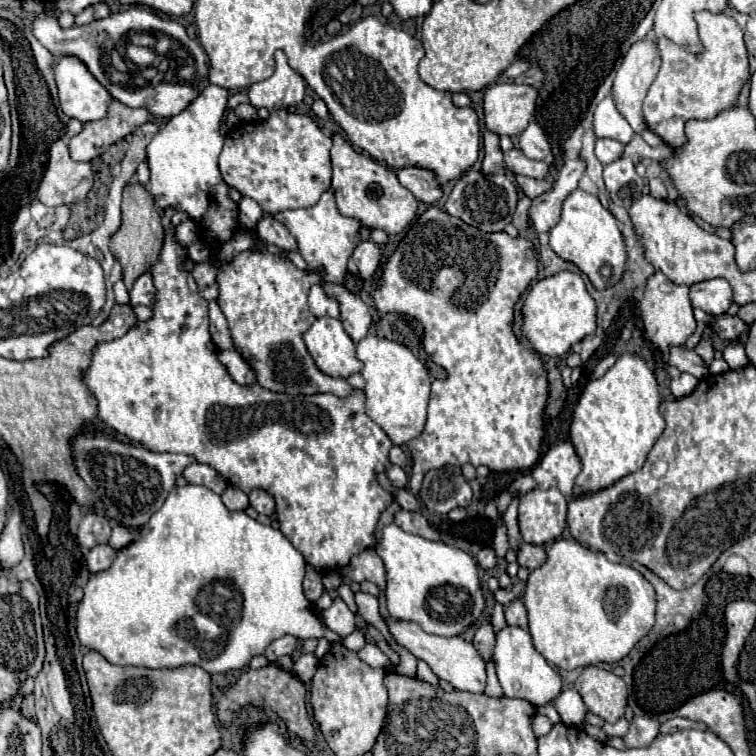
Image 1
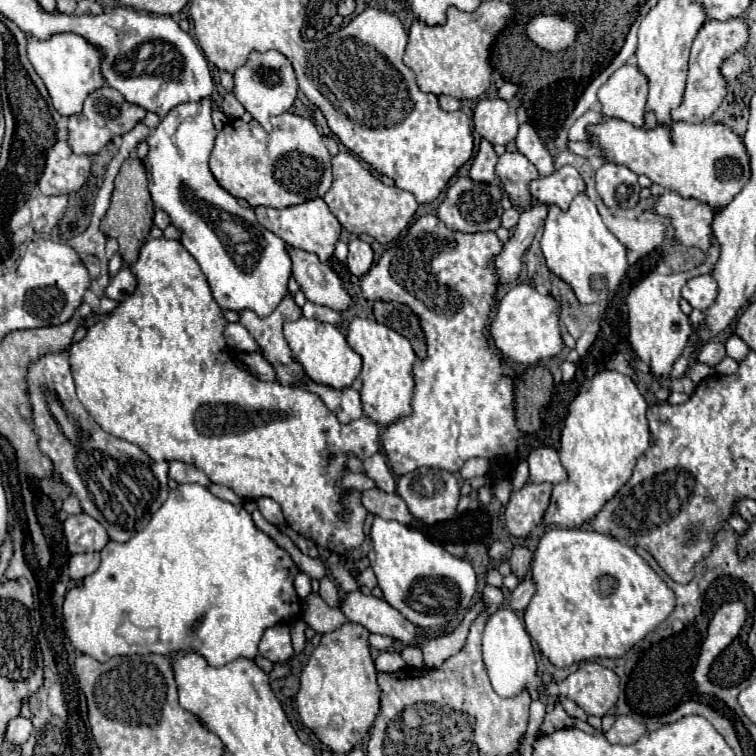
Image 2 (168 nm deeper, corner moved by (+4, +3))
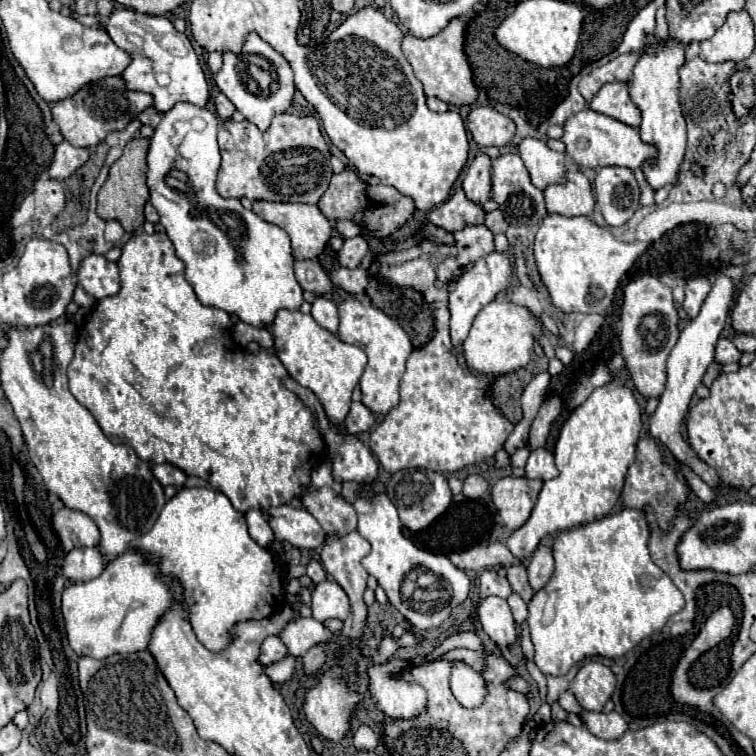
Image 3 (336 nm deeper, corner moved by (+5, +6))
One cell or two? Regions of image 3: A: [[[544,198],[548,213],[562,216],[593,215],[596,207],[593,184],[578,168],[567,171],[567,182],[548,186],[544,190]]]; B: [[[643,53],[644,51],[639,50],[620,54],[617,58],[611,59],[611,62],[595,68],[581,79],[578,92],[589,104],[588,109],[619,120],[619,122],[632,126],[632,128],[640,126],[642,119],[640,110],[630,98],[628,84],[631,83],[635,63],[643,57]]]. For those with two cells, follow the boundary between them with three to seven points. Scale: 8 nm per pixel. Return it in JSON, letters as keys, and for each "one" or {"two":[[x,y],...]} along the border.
{"A":"one","B":{"two":[[627,84],[622,81],[606,83],[594,94],[588,103]]}}

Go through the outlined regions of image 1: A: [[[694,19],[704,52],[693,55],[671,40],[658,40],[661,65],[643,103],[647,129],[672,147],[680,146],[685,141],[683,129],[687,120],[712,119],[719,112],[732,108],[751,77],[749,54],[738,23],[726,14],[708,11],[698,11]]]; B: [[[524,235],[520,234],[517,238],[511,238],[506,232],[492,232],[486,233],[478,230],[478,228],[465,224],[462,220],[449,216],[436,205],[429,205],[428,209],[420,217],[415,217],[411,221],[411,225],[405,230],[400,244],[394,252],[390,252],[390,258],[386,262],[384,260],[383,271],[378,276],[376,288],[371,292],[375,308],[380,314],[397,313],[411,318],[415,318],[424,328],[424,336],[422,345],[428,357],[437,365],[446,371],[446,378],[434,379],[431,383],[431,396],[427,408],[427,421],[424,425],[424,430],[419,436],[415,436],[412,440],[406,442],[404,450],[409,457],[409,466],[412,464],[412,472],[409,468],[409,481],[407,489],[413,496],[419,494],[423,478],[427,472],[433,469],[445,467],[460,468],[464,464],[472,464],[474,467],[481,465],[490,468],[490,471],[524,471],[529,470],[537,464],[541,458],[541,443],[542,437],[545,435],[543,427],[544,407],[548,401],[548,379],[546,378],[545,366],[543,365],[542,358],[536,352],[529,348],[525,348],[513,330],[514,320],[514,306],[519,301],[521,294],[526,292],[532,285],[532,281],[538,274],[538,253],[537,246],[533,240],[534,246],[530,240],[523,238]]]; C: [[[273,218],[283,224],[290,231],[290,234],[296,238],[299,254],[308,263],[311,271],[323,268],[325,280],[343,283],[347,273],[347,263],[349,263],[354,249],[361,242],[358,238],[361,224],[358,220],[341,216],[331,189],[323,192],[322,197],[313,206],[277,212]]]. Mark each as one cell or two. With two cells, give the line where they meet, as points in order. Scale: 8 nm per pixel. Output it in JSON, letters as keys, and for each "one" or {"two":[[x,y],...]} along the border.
{"A":"one","B":"one","C":"one"}

